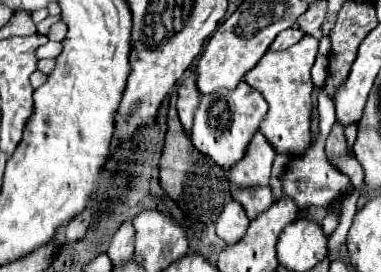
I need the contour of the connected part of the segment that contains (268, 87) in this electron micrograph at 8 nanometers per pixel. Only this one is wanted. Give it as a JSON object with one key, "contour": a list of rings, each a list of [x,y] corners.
{"contour":[[[306,35],[304,41],[296,43],[286,51],[270,51],[262,61],[258,61],[256,69],[246,73],[246,83],[262,93],[268,103],[268,117],[260,123],[262,135],[270,141],[276,153],[282,155],[298,155],[304,153],[312,145],[312,79],[310,69],[318,55],[318,41],[312,35]]]}

